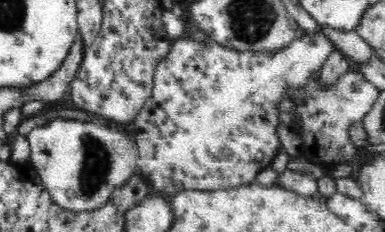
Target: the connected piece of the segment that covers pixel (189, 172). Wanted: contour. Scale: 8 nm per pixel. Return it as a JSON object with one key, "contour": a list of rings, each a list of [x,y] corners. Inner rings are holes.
{"contour":[[[324,32],[305,33],[302,38],[293,40],[286,48],[278,52],[266,51],[238,51],[236,49],[226,48],[212,40],[205,43],[198,43],[192,37],[182,36],[171,43],[170,52],[164,60],[158,62],[158,66],[154,68],[154,83],[152,96],[144,104],[144,108],[135,116],[134,122],[135,145],[138,149],[138,156],[136,166],[138,173],[149,183],[149,186],[156,192],[162,194],[170,194],[173,196],[176,192],[186,190],[214,190],[214,189],[231,189],[239,187],[240,185],[252,184],[256,178],[256,174],[266,168],[270,167],[274,156],[278,154],[280,148],[280,138],[276,133],[276,128],[280,126],[280,117],[278,117],[278,107],[276,104],[282,100],[282,89],[286,89],[290,85],[292,89],[298,89],[299,85],[306,85],[310,80],[310,76],[314,72],[318,72],[322,68],[322,64],[328,60],[328,56],[332,54],[336,48],[332,40],[325,35]]]}

